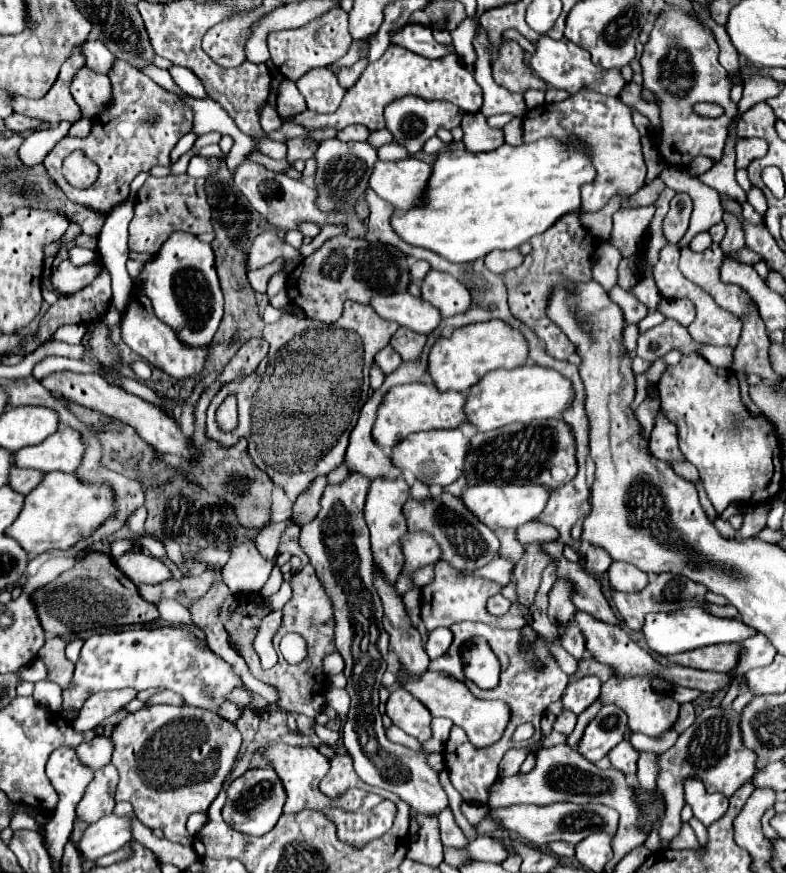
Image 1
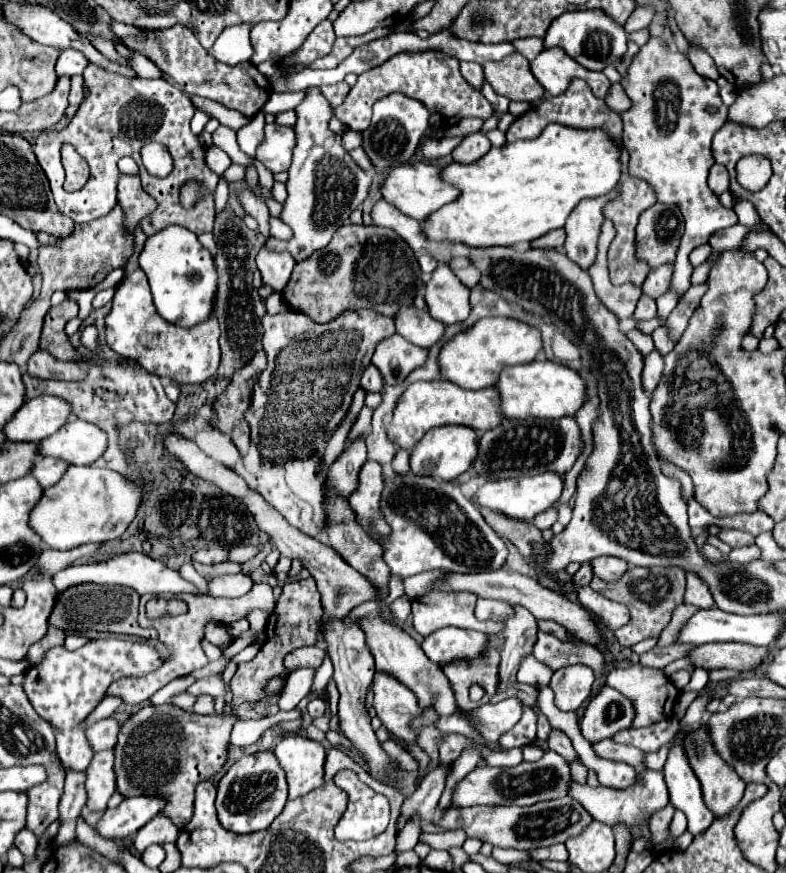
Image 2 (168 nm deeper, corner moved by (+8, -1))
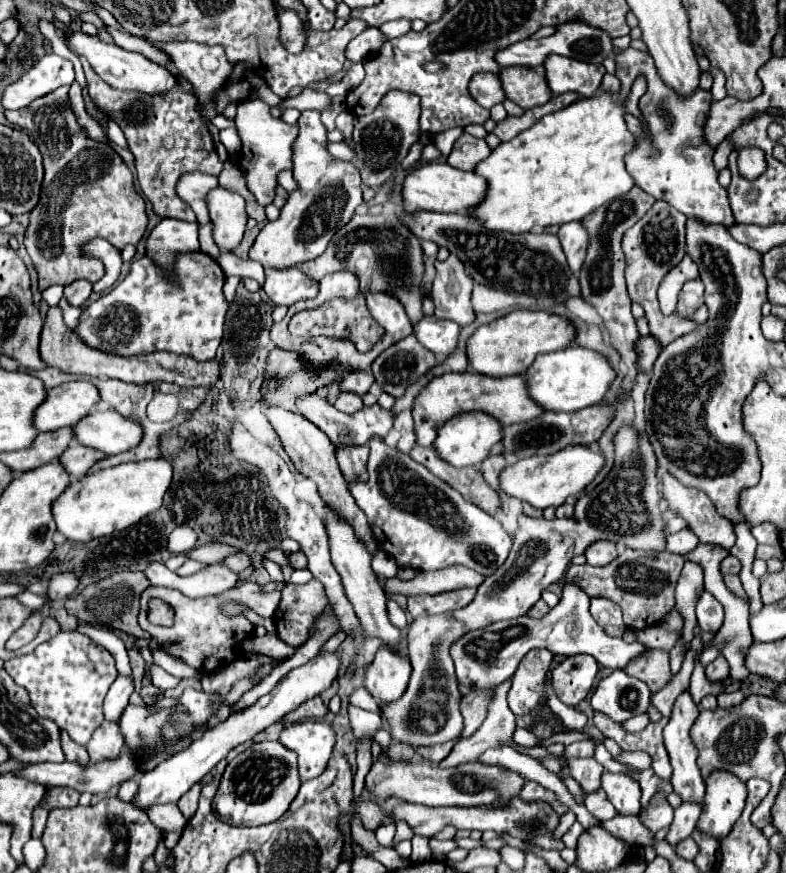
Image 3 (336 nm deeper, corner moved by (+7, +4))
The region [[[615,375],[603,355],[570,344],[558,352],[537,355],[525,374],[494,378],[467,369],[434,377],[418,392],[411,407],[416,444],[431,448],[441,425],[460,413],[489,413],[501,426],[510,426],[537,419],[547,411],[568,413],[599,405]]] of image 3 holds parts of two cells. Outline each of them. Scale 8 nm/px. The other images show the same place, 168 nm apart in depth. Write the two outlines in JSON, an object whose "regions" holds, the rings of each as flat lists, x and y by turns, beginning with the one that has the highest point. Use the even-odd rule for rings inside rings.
{"regions":[[[570,344,558,352,537,355,525,373,530,398,542,409,553,412,574,412,601,404,615,378,609,361,600,353]],[[469,369,464,372,446,373,431,379,414,398,411,415,416,444,431,448,441,425,455,415,472,411,489,413,501,426,510,426,537,419,544,414,545,409,530,398,525,374,494,378]]]}

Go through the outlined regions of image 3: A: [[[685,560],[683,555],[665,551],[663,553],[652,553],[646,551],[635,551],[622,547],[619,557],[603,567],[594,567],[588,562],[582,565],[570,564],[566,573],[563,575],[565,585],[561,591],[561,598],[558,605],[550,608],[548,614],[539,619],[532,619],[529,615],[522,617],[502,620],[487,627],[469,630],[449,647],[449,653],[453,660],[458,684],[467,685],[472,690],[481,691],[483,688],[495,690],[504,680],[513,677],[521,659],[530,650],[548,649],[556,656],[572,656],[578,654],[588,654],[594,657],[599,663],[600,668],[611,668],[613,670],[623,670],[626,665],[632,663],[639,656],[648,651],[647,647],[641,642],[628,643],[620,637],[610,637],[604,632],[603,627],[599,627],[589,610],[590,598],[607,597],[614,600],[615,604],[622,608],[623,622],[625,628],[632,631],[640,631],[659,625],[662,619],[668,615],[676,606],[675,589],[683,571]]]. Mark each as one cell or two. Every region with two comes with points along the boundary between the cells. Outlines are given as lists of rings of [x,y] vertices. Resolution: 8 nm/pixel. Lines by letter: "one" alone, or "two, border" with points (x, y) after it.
A: two, border (565, 582), (574, 582), (591, 597)

